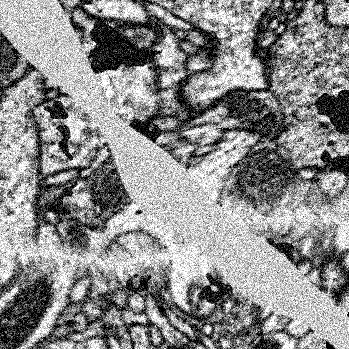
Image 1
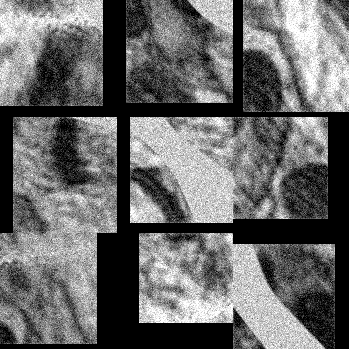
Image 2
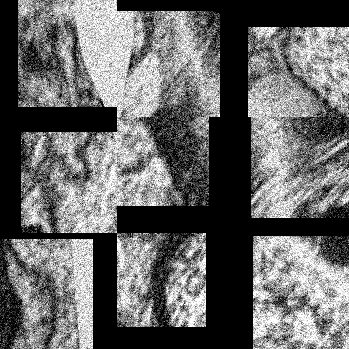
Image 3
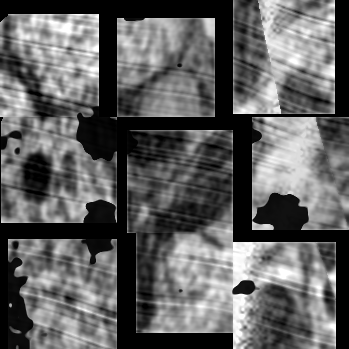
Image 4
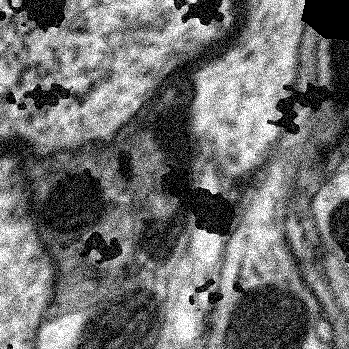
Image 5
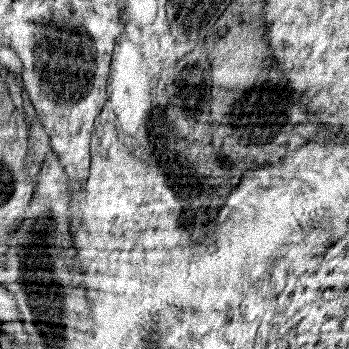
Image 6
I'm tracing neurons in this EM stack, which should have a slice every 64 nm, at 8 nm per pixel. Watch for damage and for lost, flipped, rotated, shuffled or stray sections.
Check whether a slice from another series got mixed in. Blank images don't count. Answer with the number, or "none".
1

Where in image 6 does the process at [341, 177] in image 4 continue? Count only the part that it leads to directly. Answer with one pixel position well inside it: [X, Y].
[38, 144]

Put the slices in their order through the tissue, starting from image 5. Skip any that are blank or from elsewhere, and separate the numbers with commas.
5, 2, 6, 4, 3

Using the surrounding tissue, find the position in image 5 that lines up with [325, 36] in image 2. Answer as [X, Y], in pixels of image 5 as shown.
[189, 262]

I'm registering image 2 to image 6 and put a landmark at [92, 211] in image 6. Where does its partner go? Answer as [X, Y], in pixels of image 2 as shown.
[75, 297]

